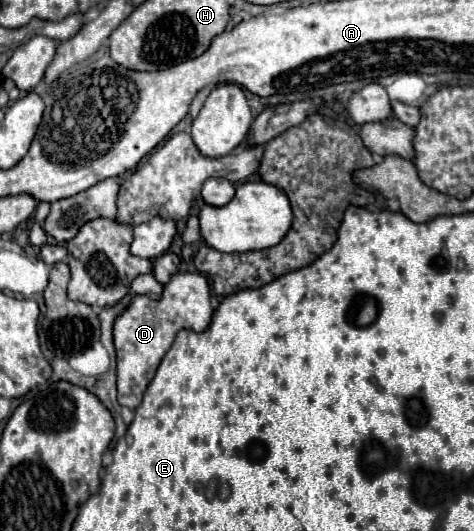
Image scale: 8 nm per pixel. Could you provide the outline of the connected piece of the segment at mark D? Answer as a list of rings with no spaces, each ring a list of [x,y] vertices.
[[[175,274],[169,284],[165,284],[163,296],[151,300],[147,296],[135,296],[131,306],[115,322],[115,350],[117,350],[117,390],[119,404],[135,410],[141,404],[143,392],[149,386],[155,370],[171,348],[175,334],[183,328],[193,332],[203,332],[211,324],[213,306],[209,282],[203,274]]]

